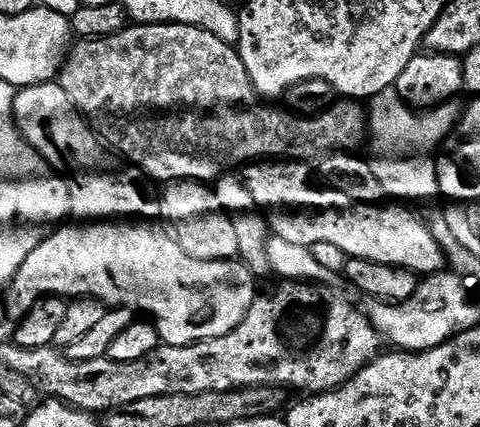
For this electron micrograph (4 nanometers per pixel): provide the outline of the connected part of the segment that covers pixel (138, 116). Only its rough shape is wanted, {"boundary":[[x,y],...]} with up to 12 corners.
{"boundary":[[199,25],[76,40],[57,84],[140,174],[359,151],[355,99],[261,99]]}

